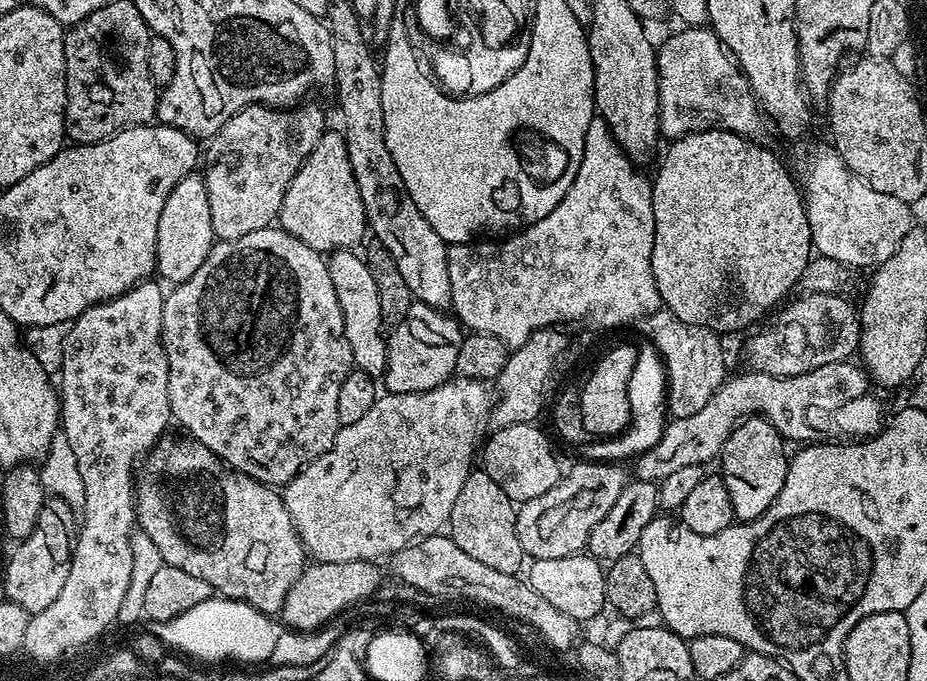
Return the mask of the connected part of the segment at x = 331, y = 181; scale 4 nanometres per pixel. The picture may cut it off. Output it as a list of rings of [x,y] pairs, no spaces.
[[[325,130],[322,138],[318,138],[318,146],[310,150],[306,162],[302,162],[286,190],[278,224],[321,254],[355,249],[364,232],[366,236],[370,225],[362,206],[362,194],[358,194],[354,170],[350,170],[343,131]]]

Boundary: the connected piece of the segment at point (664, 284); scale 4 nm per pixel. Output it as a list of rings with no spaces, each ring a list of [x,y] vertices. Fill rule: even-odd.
[[[722,128],[689,132],[667,145],[664,161],[656,176],[651,177],[654,202],[652,269],[660,303],[682,318],[682,322],[708,328],[717,334],[751,329],[755,320],[763,321],[785,299],[783,296],[803,281],[808,261],[814,256],[808,212],[789,165],[787,168],[770,149],[756,143],[760,142]]]

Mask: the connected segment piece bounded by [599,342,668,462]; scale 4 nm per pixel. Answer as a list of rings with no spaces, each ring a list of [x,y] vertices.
[[[650,342],[641,343],[637,349],[634,371],[630,374],[629,401],[631,420],[618,436],[599,441],[599,459],[604,462],[622,462],[635,458],[654,446],[664,433],[668,421],[667,372],[663,356]]]

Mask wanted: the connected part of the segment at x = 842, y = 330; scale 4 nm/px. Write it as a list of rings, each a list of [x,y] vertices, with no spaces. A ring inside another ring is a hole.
[[[809,292],[800,294],[793,304],[785,303],[763,325],[765,328],[761,332],[751,333],[753,336],[749,338],[748,345],[744,348],[745,354],[748,355],[747,367],[751,371],[765,372],[771,376],[797,376],[810,370],[818,370],[818,366],[826,366],[830,362],[855,357],[860,346],[860,314],[855,303],[852,305],[842,297],[843,295],[830,292]]]

